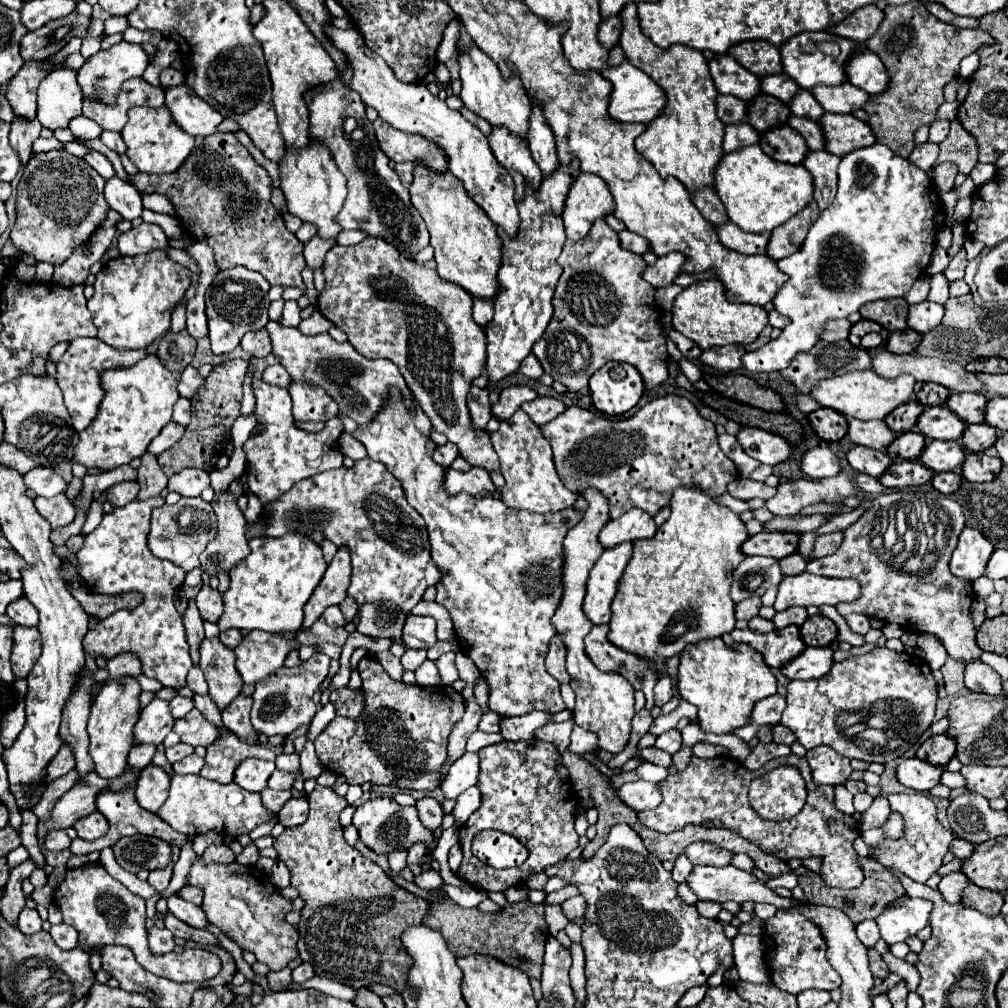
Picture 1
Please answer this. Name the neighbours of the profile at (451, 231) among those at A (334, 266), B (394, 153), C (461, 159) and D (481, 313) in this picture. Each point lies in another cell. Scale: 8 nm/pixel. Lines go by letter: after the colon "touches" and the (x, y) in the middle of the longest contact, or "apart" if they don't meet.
A: touches (454, 283)
B: touches (425, 167)
C: touches (473, 199)
D: touches (483, 298)

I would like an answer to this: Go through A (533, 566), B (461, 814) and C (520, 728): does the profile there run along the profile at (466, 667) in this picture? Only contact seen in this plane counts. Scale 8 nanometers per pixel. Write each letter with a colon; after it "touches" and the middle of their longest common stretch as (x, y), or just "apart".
A: touches (471, 660)
B: apart
C: apart

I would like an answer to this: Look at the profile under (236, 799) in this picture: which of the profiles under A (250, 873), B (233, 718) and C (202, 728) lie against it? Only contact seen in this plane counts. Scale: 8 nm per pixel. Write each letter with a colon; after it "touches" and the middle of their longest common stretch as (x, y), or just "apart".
A: apart
B: apart
C: apart

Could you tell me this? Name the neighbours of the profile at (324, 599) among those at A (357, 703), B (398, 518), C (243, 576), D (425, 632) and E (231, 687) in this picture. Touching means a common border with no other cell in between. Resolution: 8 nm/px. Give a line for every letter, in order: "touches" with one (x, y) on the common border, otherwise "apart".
A: apart
B: touches (350, 566)
C: touches (309, 597)
D: apart
E: apart

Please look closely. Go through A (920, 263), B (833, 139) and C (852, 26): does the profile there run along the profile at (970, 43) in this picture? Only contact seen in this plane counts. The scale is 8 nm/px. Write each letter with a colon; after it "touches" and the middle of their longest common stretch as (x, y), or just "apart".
A: touches (892, 150)
B: touches (871, 131)
C: touches (877, 27)

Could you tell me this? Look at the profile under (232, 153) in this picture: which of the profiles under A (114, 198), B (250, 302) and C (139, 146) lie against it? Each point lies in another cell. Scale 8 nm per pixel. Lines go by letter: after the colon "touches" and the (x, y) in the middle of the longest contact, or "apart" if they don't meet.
A: touches (134, 186)
B: touches (249, 269)
C: touches (167, 172)

